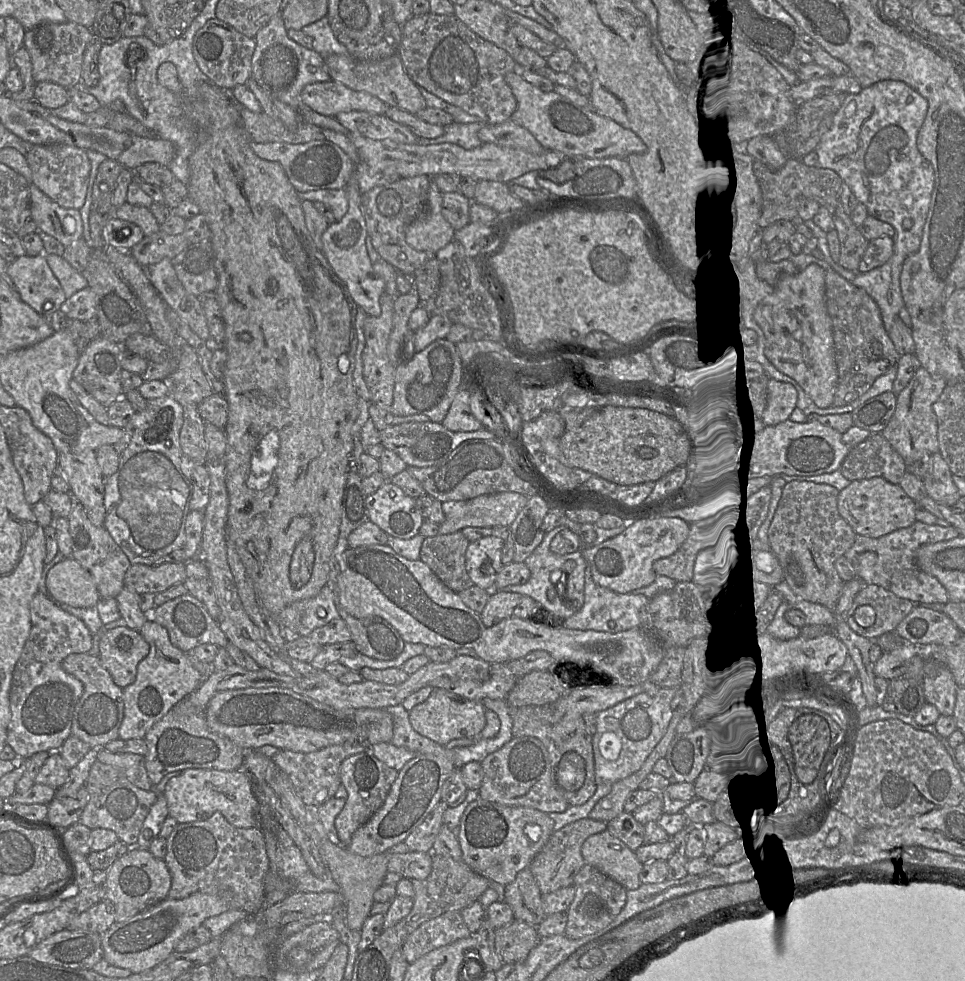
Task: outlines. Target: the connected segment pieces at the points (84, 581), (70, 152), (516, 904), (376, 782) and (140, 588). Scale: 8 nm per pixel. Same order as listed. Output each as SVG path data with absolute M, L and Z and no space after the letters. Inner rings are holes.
M65 558L50 569L46 585L55 602L72 607L93 607L101 599L92 576L72 558Z
M34 145L27 152L27 163L32 172L32 183L63 208L80 210L86 199L91 163L86 150L66 145Z
M529 868L520 871L515 880L506 886L504 901L512 909L514 920L537 927L546 917L543 894Z
M366 751L346 758L341 763L339 775L348 797L344 808L335 819L335 828L341 845L347 847L354 832L381 808L398 771L377 759L372 752Z
M165 563L159 566L131 565L125 573L125 587L138 595L157 594L183 583L185 563Z

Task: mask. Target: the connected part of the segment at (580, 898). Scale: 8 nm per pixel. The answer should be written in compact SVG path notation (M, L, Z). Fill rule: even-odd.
M589 864L582 867L573 885L575 896L566 911L567 924L564 933L571 939L579 939L605 928L620 913L626 903L627 889Z

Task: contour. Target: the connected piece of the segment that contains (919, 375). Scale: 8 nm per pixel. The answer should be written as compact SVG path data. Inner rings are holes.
M920 367L908 385L897 395L897 405L882 436L898 452L907 463L913 463L925 455L939 452L938 424L933 405L947 386L947 381L941 376L930 374Z

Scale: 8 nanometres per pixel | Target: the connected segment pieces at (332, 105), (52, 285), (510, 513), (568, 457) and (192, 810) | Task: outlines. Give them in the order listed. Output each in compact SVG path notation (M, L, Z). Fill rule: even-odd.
M334 80L306 85L301 92L301 100L313 111L330 117L350 111L384 115L389 107L367 92L352 90Z
M45 255L17 257L13 263L8 264L7 272L18 293L18 297L38 314L49 318L54 312L60 310L66 296L61 284L50 269ZM45 302L53 303L51 310L44 309Z
M499 492L480 495L469 500L442 502L445 520L439 526L439 534L447 535L461 531L466 527L510 527L519 511L527 504L530 497L516 492Z
M603 406L566 412L560 462L618 485L655 482L686 464L690 439L675 419L644 408Z
M186 769L167 782L163 795L167 801L168 816L178 823L207 820L215 812L219 812L234 827L258 827L258 800L244 770Z

